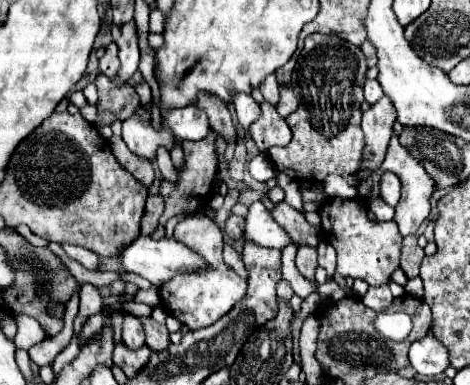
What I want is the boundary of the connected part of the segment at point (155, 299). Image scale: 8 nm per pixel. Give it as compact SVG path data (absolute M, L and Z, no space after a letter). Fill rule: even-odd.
M152 285L148 290L139 290L134 297L134 301L156 307L161 303L160 288Z

